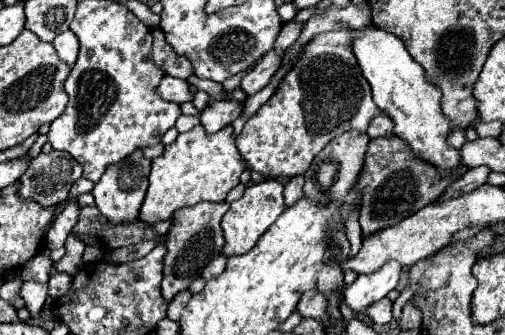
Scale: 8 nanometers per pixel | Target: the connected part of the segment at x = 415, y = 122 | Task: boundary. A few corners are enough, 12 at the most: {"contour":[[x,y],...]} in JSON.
{"contour":[[374,25],[352,51],[374,103],[418,157],[460,165],[442,93],[406,45]]}

